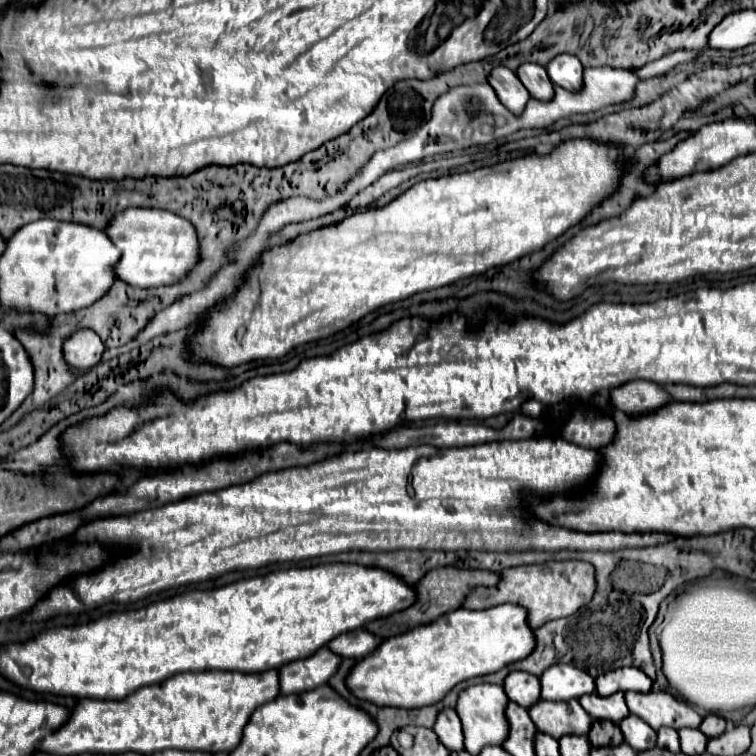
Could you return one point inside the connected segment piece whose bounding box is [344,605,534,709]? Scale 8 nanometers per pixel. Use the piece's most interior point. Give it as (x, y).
(418, 668)

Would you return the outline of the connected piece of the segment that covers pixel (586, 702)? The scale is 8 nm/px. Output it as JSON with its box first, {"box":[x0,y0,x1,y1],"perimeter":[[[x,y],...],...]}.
{"box":[580,693,630,723],"perimeter":[[[598,693],[580,697],[582,707],[590,713],[593,720],[608,720],[620,723],[630,711],[624,701],[624,693],[614,693],[610,697],[600,697]]]}

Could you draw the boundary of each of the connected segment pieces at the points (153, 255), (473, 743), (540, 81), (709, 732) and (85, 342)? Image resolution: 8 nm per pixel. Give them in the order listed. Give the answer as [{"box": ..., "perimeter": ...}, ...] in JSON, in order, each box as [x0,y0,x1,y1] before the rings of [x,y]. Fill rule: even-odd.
[{"box":[104,207,198,289],"perimeter":[[[130,207],[114,215],[104,233],[122,251],[122,257],[114,263],[114,277],[126,285],[142,289],[174,285],[198,263],[198,239],[192,225],[170,211]]]},{"box":[456,683,508,755],"perimeter":[[[480,683],[480,685],[472,685],[472,687],[466,687],[464,691],[460,691],[458,703],[456,703],[456,713],[462,721],[464,749],[470,755],[478,755],[480,749],[486,745],[500,745],[502,741],[506,741],[504,739],[508,735],[508,721],[504,717],[506,703],[508,703],[508,697],[500,685]]]},{"box":[516,63,554,101],"perimeter":[[[524,63],[518,67],[516,71],[518,79],[524,83],[524,87],[528,89],[528,93],[538,99],[538,101],[550,101],[550,97],[554,97],[554,87],[552,81],[546,73],[546,69],[538,63]]]},{"box":[700,715,726,737],"perimeter":[[[708,715],[708,717],[704,717],[700,731],[706,737],[718,737],[718,735],[724,733],[724,727],[726,727],[726,721],[720,715]]]},{"box":[64,329,104,369],"perimeter":[[[78,329],[74,331],[66,343],[64,343],[64,359],[70,367],[76,369],[92,369],[94,365],[100,363],[100,357],[104,353],[104,343],[100,341],[100,337],[92,331],[92,333],[82,333],[82,331],[90,331],[90,329]]]}]

